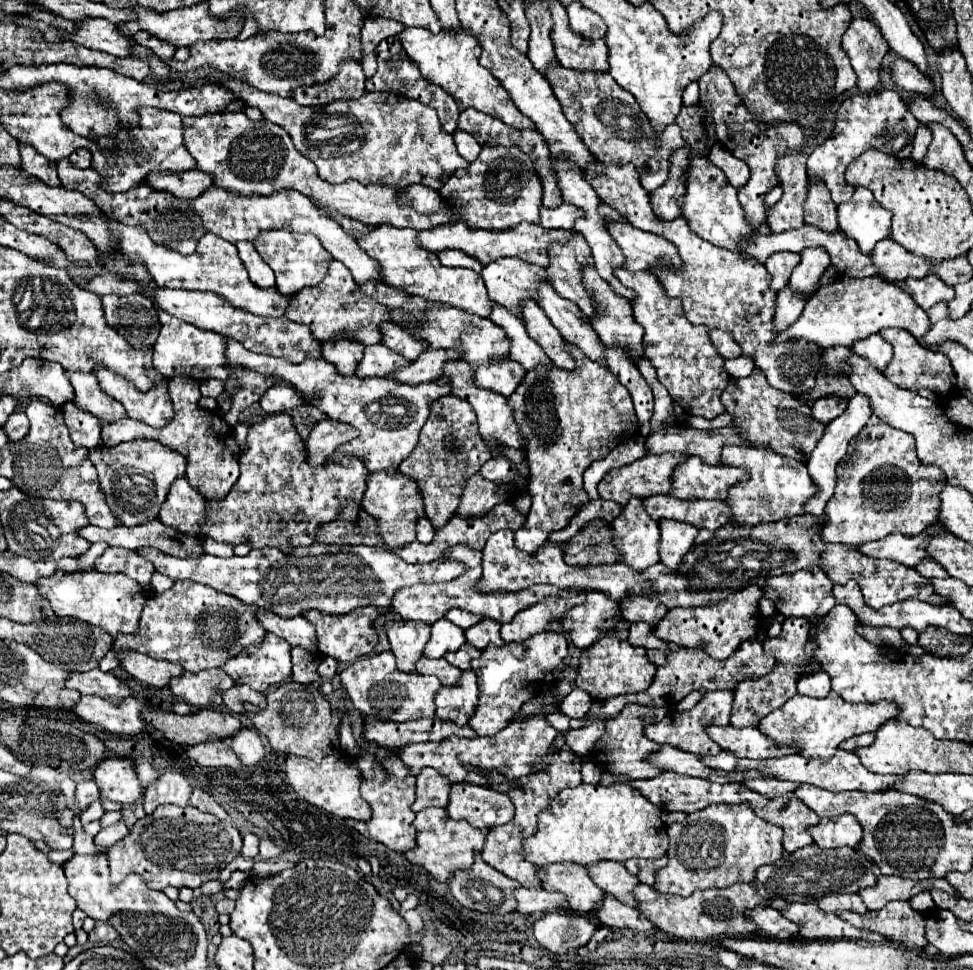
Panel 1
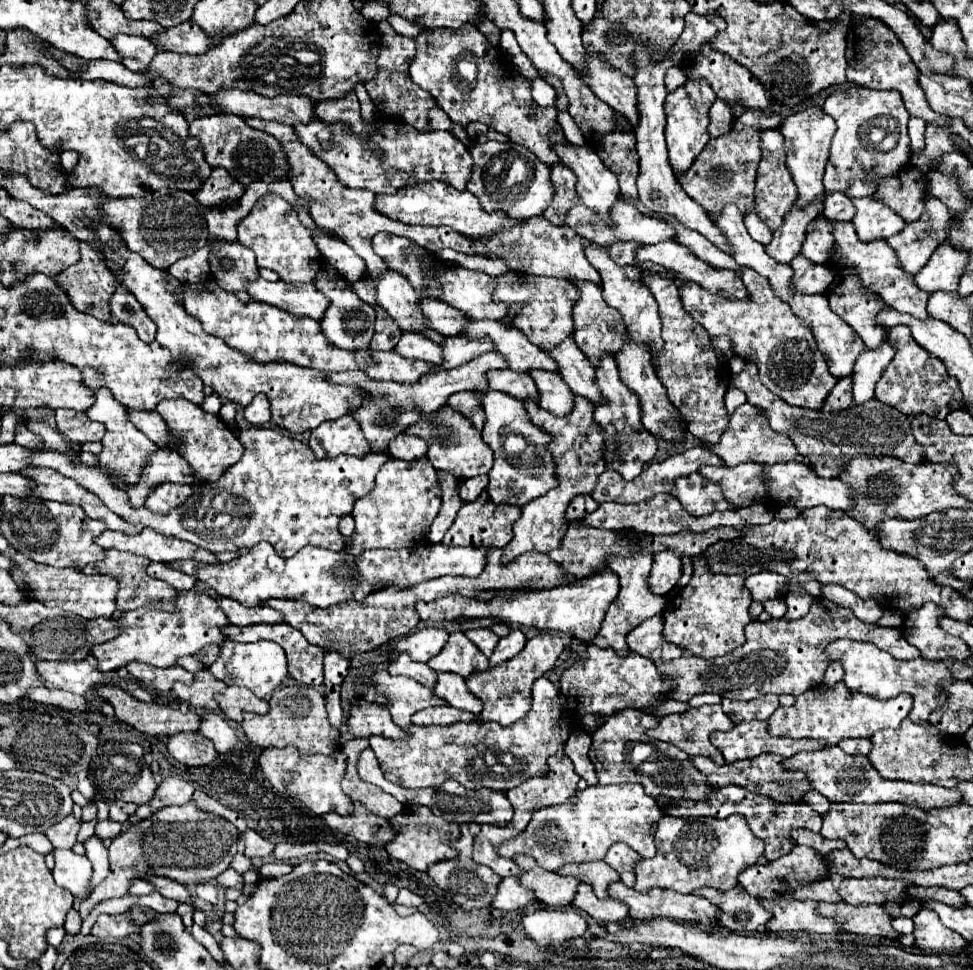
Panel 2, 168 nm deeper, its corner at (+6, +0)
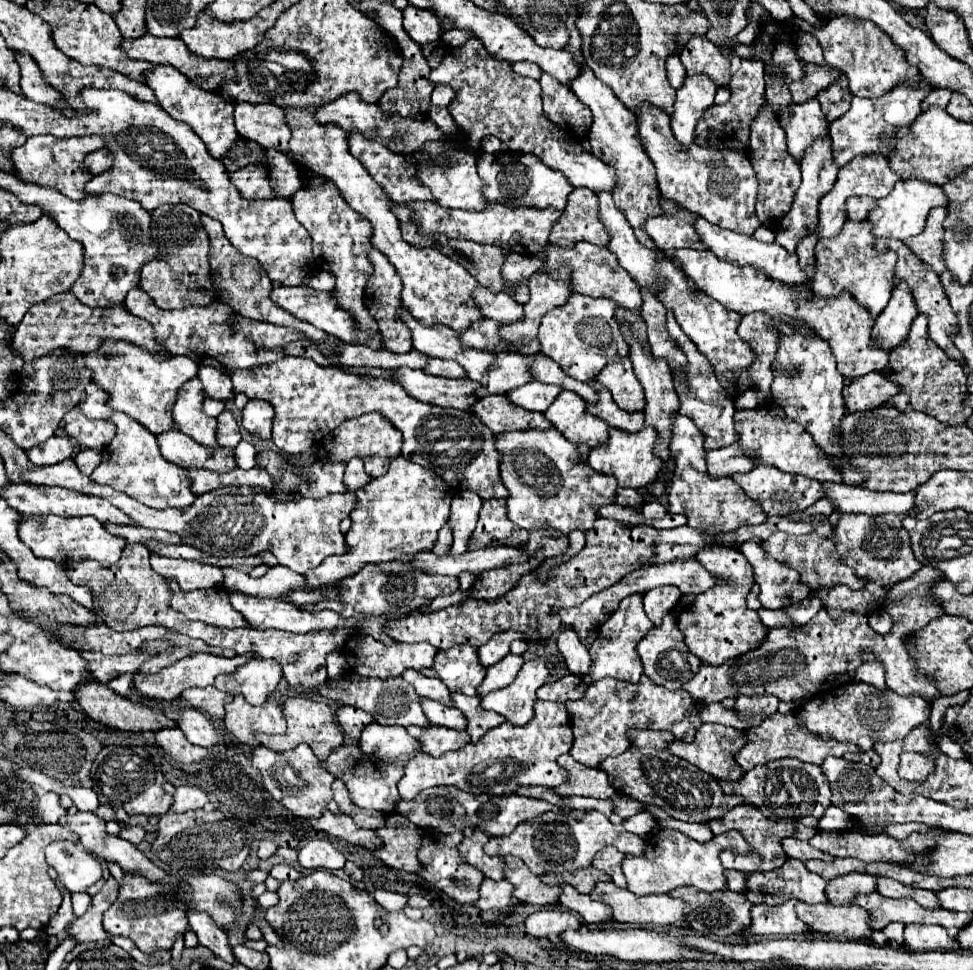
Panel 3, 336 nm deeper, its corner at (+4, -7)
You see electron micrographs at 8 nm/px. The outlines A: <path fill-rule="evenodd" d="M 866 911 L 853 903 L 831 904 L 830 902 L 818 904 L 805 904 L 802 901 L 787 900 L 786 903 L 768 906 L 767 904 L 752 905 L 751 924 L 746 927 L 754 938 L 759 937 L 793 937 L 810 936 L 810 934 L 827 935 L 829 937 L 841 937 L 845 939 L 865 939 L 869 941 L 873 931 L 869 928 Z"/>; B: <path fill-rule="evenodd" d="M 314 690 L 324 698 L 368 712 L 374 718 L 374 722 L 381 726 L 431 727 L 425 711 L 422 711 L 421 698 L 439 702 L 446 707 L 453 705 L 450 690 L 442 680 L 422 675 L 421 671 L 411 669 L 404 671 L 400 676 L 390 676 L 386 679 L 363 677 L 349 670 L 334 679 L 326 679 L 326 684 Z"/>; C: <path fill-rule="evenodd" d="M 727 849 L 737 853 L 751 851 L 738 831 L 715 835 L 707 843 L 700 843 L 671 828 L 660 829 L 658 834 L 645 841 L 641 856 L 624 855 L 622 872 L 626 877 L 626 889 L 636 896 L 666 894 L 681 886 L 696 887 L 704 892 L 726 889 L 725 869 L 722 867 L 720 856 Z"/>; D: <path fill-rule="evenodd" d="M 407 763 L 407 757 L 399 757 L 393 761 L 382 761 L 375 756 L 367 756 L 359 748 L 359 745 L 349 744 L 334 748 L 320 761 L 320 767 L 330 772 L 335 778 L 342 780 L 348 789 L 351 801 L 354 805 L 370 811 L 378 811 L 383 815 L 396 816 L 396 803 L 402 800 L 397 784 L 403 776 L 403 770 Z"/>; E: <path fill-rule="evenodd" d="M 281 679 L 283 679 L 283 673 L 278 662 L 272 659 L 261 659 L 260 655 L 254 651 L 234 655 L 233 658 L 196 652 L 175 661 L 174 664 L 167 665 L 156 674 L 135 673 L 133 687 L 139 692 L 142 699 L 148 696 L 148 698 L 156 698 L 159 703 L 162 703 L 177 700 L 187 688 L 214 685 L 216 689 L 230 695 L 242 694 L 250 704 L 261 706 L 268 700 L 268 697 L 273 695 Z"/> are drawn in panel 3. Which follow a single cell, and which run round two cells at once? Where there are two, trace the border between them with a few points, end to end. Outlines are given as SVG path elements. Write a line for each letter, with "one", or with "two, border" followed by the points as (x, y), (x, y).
A: two, border (797, 901), (794, 907), (795, 914), (812, 933)
B: two, border (401, 675), (411, 685), (421, 697)
C: one
D: one
E: two, border (260, 659), (251, 659), (231, 673), (220, 674), (213, 681), (213, 684)

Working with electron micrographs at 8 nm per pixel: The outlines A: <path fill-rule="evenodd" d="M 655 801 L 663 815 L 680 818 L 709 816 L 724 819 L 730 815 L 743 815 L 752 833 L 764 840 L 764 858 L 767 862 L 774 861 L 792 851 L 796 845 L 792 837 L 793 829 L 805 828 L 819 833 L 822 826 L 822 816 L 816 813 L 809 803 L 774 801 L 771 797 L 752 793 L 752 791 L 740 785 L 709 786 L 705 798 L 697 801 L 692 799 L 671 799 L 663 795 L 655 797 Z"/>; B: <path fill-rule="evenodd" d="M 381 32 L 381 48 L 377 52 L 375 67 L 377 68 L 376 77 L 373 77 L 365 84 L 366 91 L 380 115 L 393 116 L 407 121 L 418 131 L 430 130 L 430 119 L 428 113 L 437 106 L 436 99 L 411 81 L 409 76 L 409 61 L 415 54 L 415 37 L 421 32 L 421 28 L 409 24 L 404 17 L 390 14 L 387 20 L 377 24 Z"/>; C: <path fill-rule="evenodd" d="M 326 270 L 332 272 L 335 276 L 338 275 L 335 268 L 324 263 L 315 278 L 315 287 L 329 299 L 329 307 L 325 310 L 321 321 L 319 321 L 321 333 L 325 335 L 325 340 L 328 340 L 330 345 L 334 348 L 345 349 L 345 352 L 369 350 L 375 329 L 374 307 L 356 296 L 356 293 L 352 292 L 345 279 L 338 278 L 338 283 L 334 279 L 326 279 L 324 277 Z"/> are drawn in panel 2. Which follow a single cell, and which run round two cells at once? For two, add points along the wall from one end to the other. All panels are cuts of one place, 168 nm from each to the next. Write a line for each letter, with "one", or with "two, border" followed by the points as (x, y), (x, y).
A: one
B: two, border (387, 20), (391, 27), (401, 36), (412, 38)
C: one

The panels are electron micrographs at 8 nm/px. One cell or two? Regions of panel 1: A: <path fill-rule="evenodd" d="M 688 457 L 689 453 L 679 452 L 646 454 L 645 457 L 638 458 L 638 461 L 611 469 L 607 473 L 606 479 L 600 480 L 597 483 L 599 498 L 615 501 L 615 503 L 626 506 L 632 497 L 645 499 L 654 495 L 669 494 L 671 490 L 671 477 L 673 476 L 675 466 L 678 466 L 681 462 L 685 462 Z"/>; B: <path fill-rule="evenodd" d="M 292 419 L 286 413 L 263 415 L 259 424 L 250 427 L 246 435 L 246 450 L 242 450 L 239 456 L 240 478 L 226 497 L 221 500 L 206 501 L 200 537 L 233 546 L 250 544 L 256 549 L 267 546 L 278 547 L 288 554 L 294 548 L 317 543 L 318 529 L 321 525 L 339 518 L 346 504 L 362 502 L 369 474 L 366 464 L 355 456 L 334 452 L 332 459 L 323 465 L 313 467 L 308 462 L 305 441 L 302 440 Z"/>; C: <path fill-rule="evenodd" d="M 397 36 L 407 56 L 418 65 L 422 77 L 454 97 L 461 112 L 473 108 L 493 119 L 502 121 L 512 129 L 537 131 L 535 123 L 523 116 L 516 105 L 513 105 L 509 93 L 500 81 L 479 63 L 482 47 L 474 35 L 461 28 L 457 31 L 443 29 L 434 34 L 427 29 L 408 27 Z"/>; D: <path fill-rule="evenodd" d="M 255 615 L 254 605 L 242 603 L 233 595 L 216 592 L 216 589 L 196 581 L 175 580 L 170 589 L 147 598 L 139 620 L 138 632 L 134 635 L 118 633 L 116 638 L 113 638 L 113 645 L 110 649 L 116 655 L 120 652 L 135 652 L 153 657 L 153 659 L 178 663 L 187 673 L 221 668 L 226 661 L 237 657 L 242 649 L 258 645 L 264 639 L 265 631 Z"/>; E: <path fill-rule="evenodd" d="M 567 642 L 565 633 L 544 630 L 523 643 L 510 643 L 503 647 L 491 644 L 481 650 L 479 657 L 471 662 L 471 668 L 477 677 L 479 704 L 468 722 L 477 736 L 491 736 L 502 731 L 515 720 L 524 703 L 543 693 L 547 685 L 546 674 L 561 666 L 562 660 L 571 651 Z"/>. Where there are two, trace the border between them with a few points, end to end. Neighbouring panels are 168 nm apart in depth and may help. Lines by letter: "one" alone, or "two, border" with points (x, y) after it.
A: one
B: one
C: one
D: one
E: one

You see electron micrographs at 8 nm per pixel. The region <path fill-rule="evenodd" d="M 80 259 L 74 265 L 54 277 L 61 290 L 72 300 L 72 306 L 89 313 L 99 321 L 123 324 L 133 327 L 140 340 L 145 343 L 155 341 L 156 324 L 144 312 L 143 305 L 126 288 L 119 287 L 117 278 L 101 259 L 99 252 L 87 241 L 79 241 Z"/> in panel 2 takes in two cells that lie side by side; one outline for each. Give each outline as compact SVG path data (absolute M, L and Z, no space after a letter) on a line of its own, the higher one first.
M79 241L80 259L74 265L54 277L61 290L72 300L72 306L89 313L99 321L109 322L109 297L119 287L117 278L101 259L99 252L87 241Z
M118 287L109 297L109 322L133 327L140 340L155 341L156 324L144 312L143 305L126 288Z

